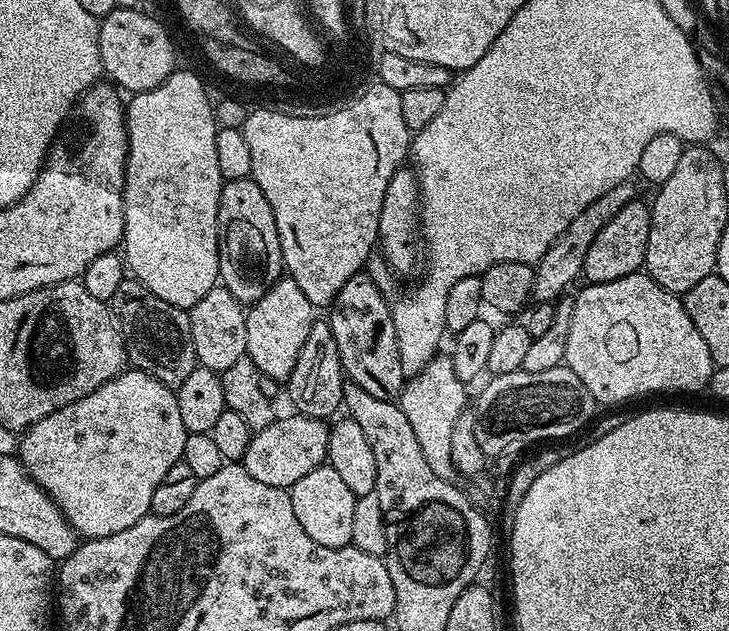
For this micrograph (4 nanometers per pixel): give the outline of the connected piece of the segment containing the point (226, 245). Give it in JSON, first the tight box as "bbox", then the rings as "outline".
{"bbox":[218,178,284,306],"outline":[[[251,178],[224,180],[220,189],[218,222],[220,237],[219,283],[245,306],[257,304],[272,285],[281,279],[284,259],[278,242],[278,230],[274,222],[274,210],[266,202],[266,194]]]}

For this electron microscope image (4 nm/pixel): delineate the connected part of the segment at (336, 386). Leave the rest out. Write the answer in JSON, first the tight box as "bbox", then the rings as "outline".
{"bbox":[286,322,346,418],"outline":[[[327,322],[313,323],[306,343],[302,346],[302,354],[298,354],[298,362],[294,362],[294,370],[286,382],[286,392],[292,399],[297,413],[302,416],[317,418],[335,417],[344,403],[344,386],[346,377],[344,367],[338,358],[338,342],[334,342],[334,330],[330,330]]]}

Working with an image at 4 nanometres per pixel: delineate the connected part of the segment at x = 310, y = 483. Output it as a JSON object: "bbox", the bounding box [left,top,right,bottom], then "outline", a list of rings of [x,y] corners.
{"bbox":[290,462,356,548],"outline":[[[325,462],[320,467],[310,470],[310,474],[298,478],[290,490],[290,502],[294,502],[294,515],[297,516],[302,530],[318,542],[318,546],[347,548],[351,545],[354,534],[354,506],[356,495],[344,485],[338,470]]]}

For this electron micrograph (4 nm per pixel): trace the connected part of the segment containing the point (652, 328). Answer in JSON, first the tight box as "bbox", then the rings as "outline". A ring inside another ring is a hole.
{"bbox":[564,271,713,405],"outline":[[[647,271],[626,274],[626,278],[614,278],[614,282],[583,285],[572,305],[574,314],[570,318],[570,335],[566,338],[564,364],[578,374],[582,386],[590,390],[597,405],[624,404],[651,392],[696,392],[707,389],[712,376],[713,362],[710,349],[702,334],[690,322],[683,299],[677,293],[666,290],[654,282]]]}

